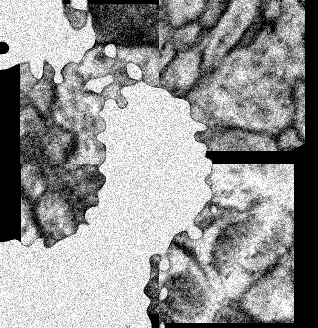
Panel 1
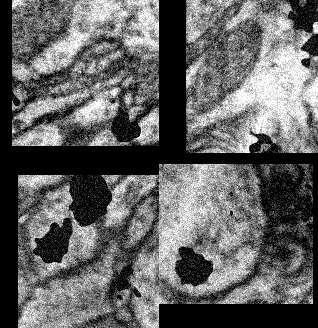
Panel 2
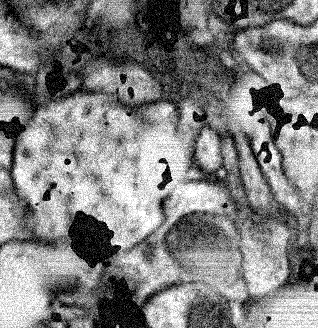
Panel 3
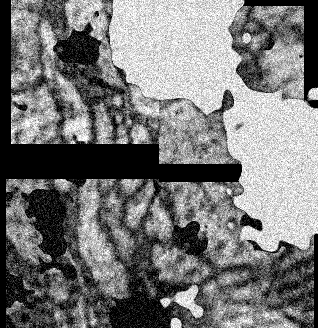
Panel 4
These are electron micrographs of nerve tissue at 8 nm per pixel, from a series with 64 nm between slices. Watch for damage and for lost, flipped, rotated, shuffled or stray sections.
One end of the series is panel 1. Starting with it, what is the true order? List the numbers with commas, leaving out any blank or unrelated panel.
1, 3, 4, 2

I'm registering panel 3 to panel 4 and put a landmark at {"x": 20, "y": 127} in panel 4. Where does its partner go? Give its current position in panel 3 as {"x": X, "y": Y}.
{"x": 313, "y": 146}

